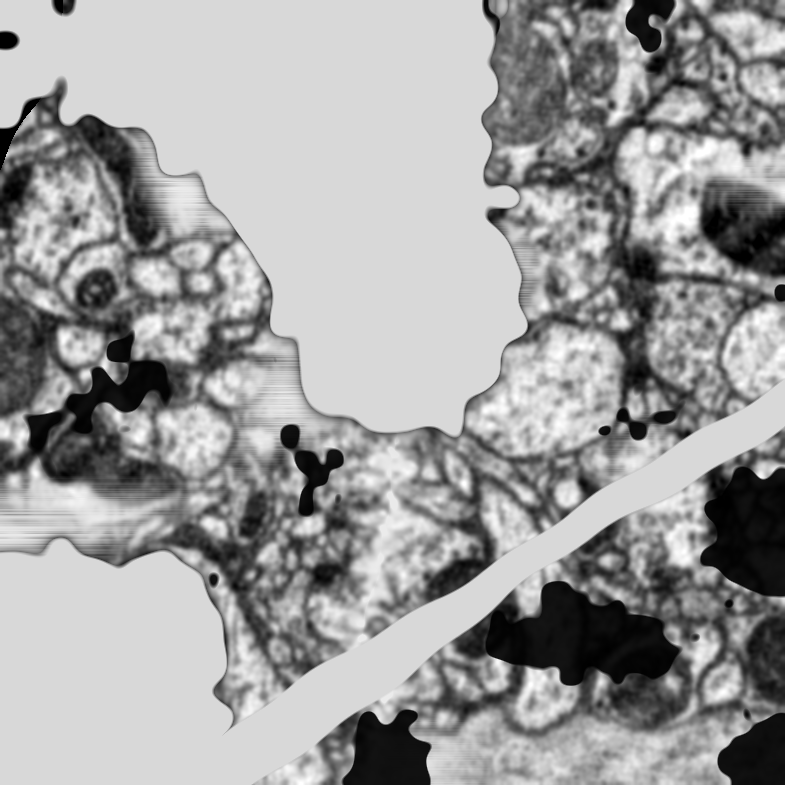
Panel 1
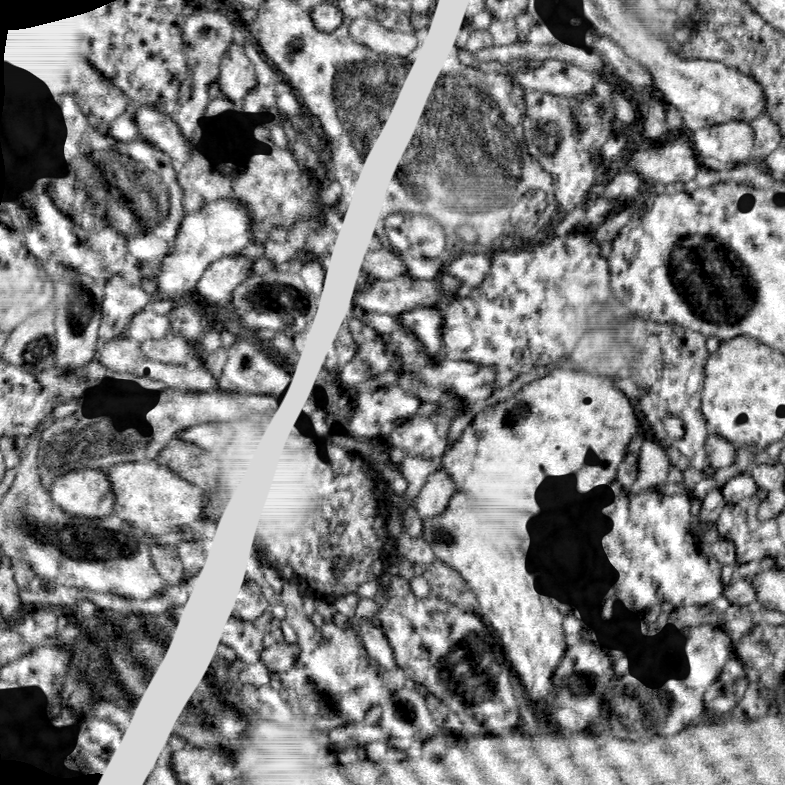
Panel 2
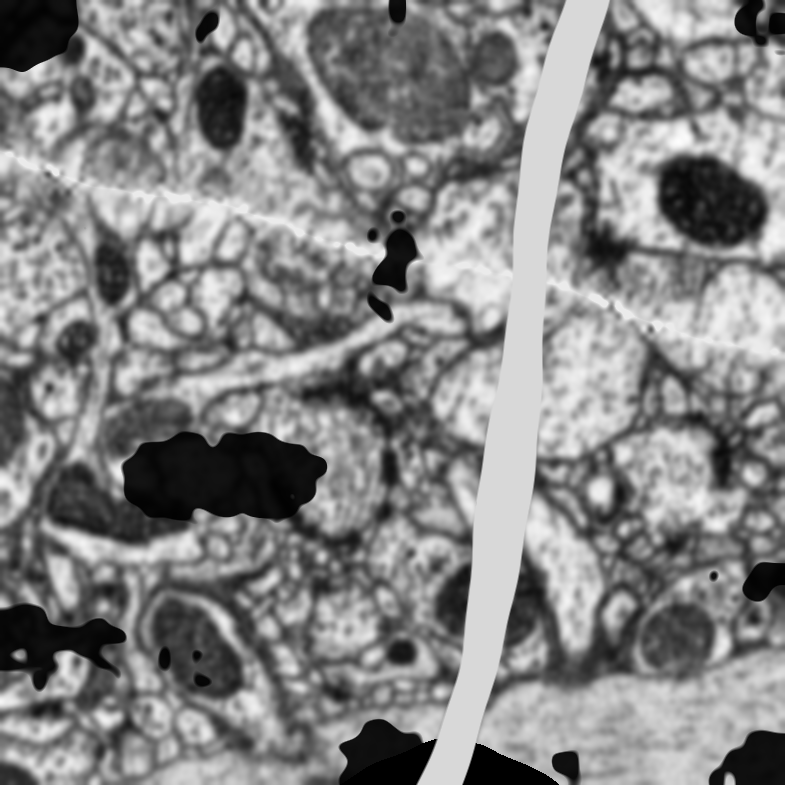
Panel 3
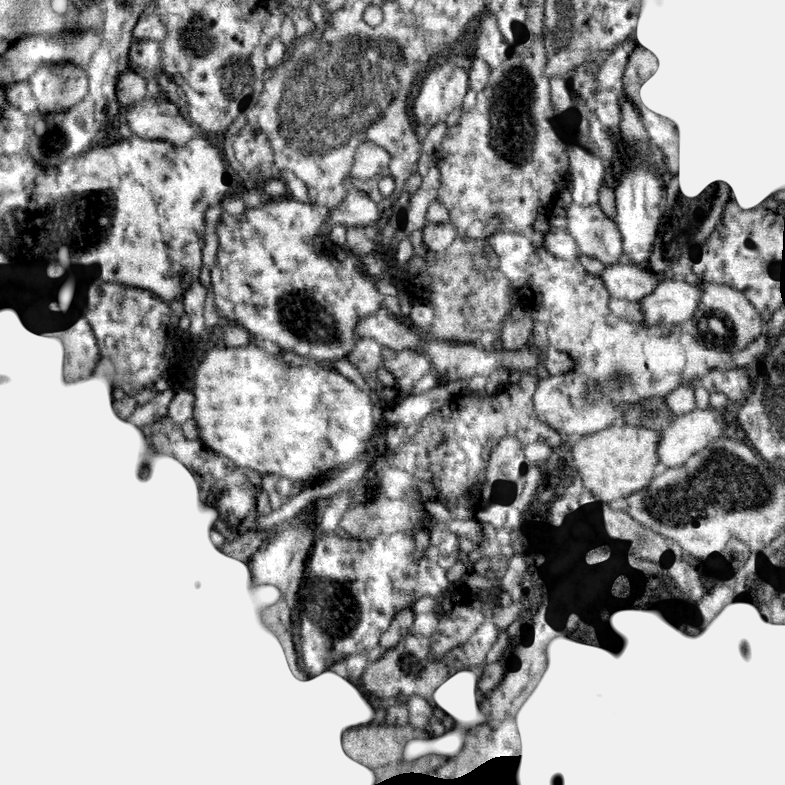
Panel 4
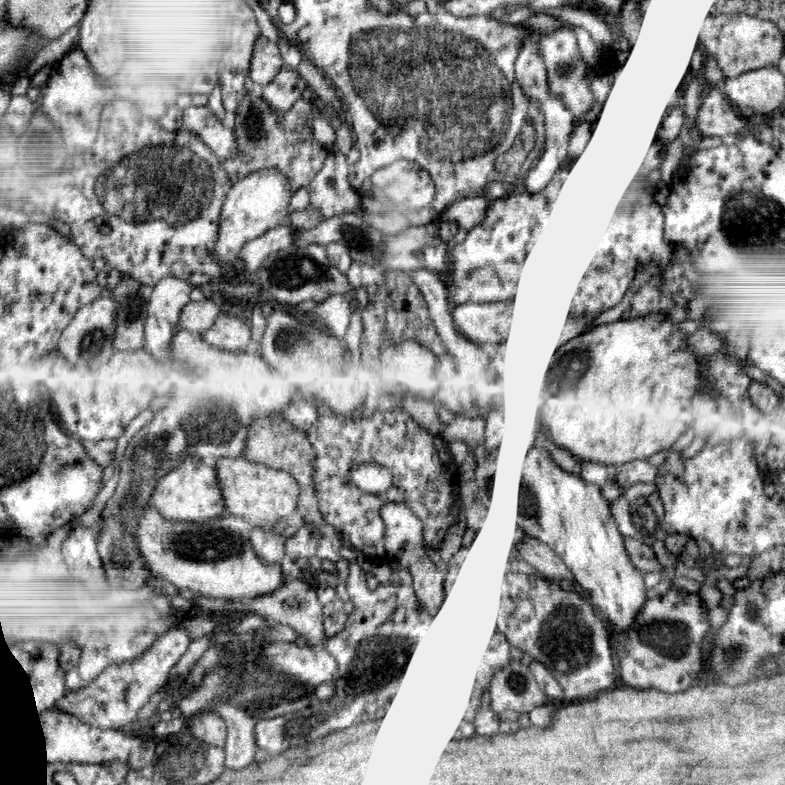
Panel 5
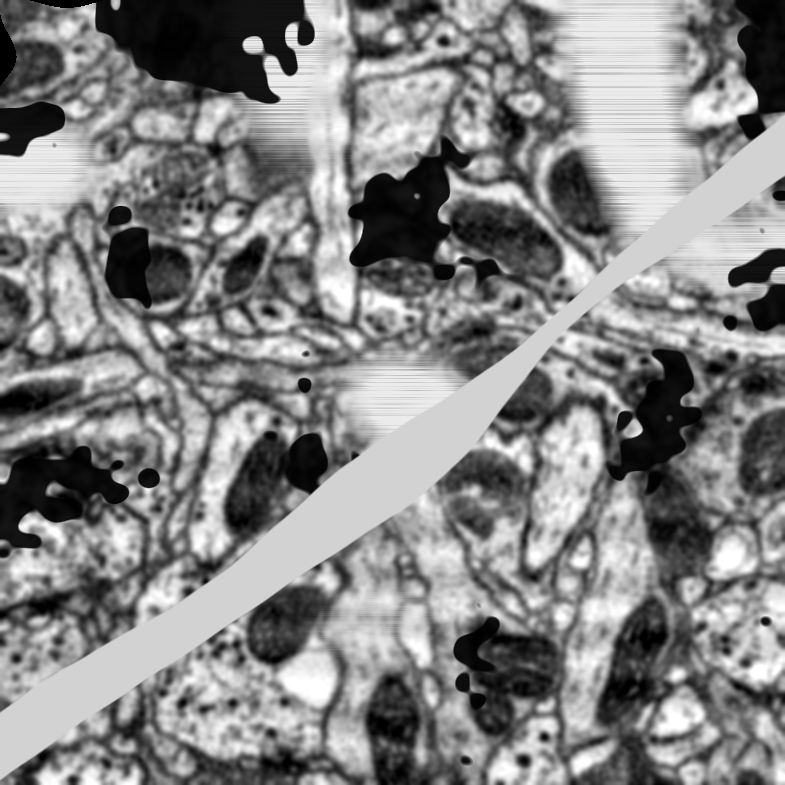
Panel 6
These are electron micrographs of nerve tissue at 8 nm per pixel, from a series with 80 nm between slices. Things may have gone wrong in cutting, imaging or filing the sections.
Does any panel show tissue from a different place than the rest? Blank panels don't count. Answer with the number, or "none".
6

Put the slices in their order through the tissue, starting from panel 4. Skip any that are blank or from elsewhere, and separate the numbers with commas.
4, 1, 3, 2, 5

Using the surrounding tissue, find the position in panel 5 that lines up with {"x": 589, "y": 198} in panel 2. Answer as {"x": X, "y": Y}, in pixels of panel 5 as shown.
{"x": 579, "y": 136}

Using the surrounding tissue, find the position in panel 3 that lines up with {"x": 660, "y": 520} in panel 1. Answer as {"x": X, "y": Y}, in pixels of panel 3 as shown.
{"x": 664, "y": 477}

